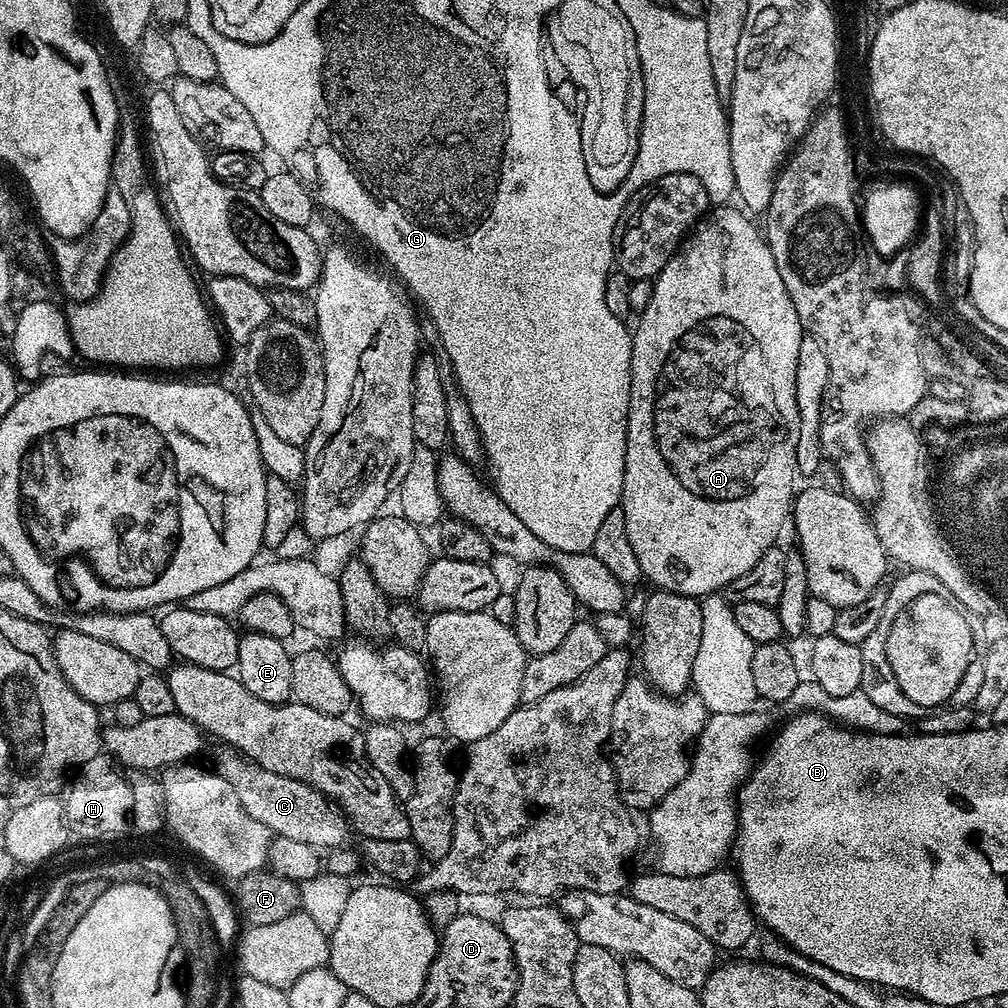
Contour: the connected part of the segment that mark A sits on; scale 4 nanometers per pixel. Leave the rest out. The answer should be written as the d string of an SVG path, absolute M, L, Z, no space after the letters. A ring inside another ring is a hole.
M733 206L713 207L711 211L701 219L700 223L696 225L691 235L676 249L676 253L668 259L668 264L655 276L650 306L646 306L646 310L639 313L637 320L640 321L636 324L636 332L634 328L634 331L631 333L632 381L630 382L630 402L628 403L626 466L624 467L624 495L622 497L622 507L624 509L624 517L626 518L626 534L630 534L630 546L634 546L634 555L638 558L641 577L643 577L645 581L649 580L649 582L653 584L651 586L653 589L697 598L710 596L727 589L728 584L734 582L734 578L746 574L746 570L750 570L750 566L754 566L754 562L758 562L758 558L762 558L764 551L767 548L773 547L773 545L779 541L776 539L779 538L780 531L784 528L784 520L786 524L786 521L789 519L794 493L798 488L798 483L796 484L796 480L798 481L798 473L795 464L795 450L797 449L798 441L799 412L797 399L795 398L795 367L798 365L799 346L806 333L804 327L800 325L798 310L794 310L794 302L790 302L790 294L786 294L786 282L782 282L782 274L778 274L778 265L774 263L774 254L770 254L768 241L764 239L761 229L757 227L757 225L755 228L755 226L747 220L749 217L745 215L739 207L736 207L737 209L732 207Z

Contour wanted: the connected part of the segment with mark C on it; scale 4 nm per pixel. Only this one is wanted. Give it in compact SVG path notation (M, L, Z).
M227 746L219 749L216 756L214 770L230 787L242 806L246 806L246 814L256 822L262 822L269 832L282 838L292 838L297 842L304 842L317 850L343 848L354 836L354 829L348 823L348 817L336 805L314 786L306 782L298 782L298 778L286 778L286 774L274 774L274 770L266 770L266 766L258 766L253 760L247 760L235 748Z

